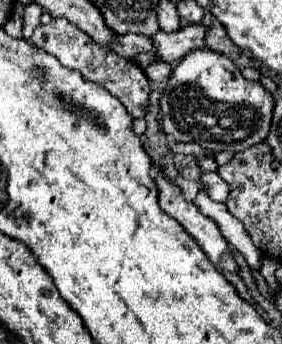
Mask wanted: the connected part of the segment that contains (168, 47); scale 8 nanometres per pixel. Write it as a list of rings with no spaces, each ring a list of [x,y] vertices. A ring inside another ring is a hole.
[[[186,25],[176,33],[158,31],[150,39],[156,47],[156,57],[172,65],[180,61],[188,51],[204,47],[204,25]]]

